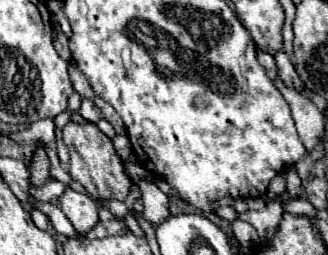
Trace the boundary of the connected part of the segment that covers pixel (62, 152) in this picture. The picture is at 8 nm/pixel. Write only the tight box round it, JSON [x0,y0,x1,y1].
[55,128,69,162]

